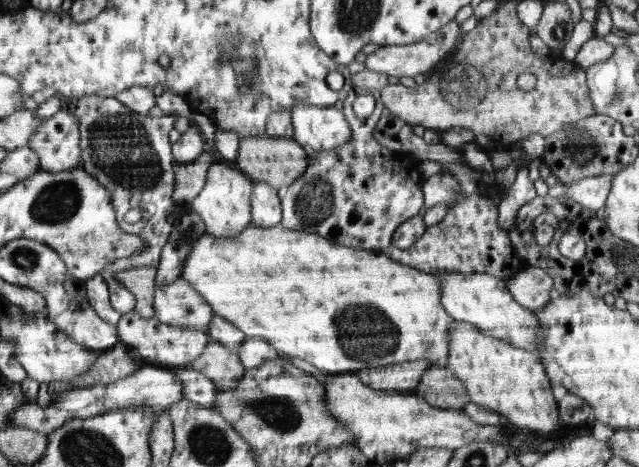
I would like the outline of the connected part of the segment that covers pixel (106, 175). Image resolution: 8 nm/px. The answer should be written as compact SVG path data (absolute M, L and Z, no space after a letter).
M99 95L84 96L78 99L74 113L78 118L81 133L80 167L83 171L91 173L92 177L98 179L100 183L107 187L111 193L118 227L133 237L139 237L142 245L139 253L108 264L100 273L107 287L108 302L115 309L117 316L131 313L136 305L136 297L115 278L115 275L119 271L131 267L146 265L158 267L164 244L170 239L170 233L178 221L178 215L175 214L176 209L172 202L172 194L174 194L175 189L175 173L172 168L172 163L175 160L174 146L171 146L168 140L168 132L174 127L177 115L170 114L153 118L128 109L128 106L125 106L123 102L118 101L115 97Z

